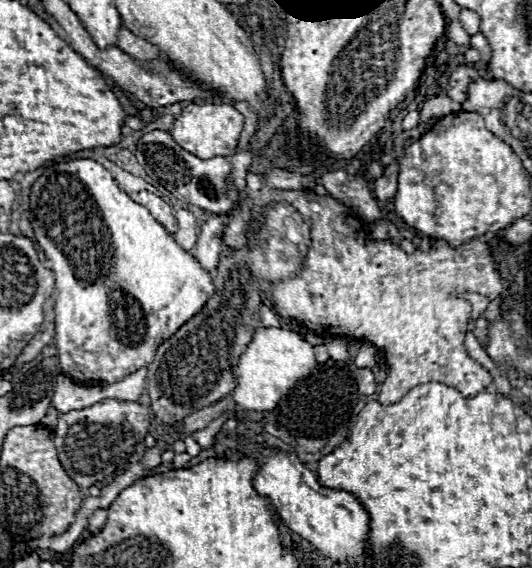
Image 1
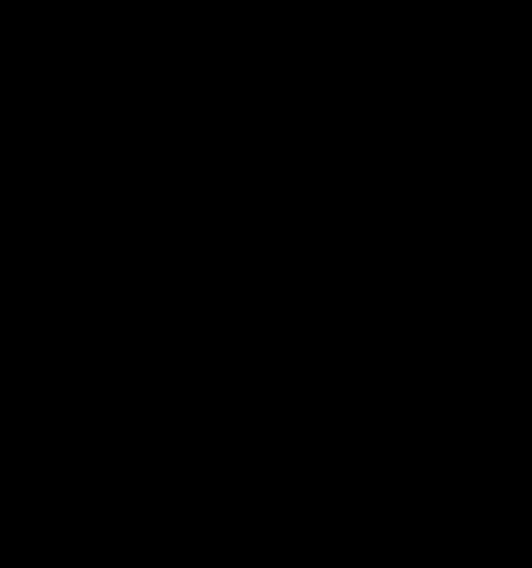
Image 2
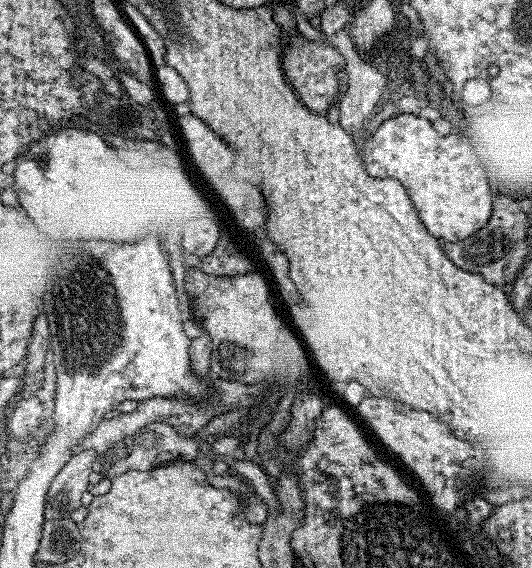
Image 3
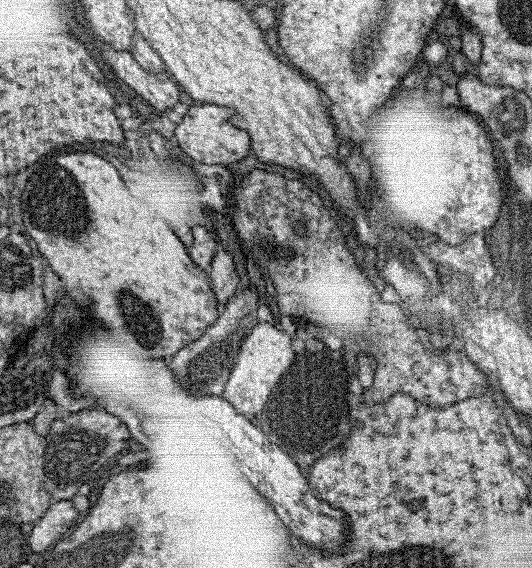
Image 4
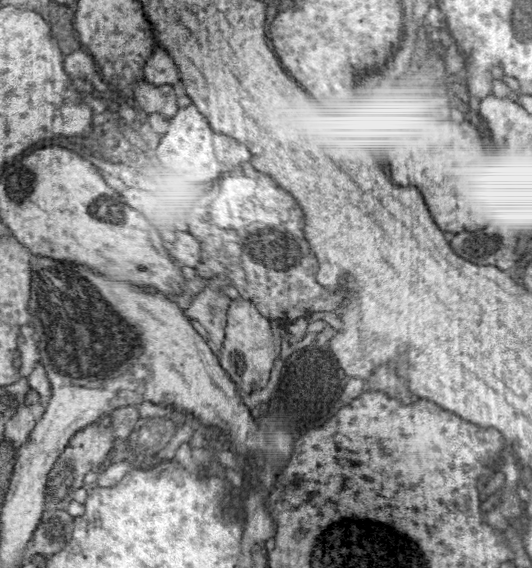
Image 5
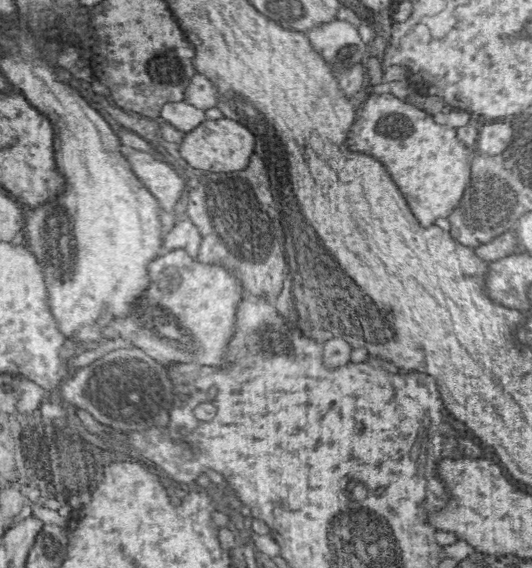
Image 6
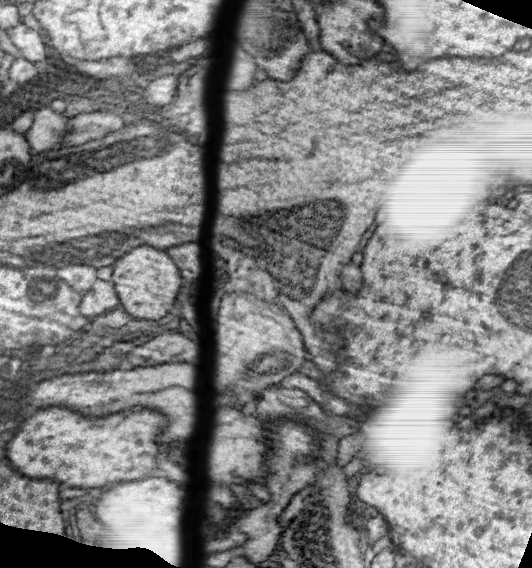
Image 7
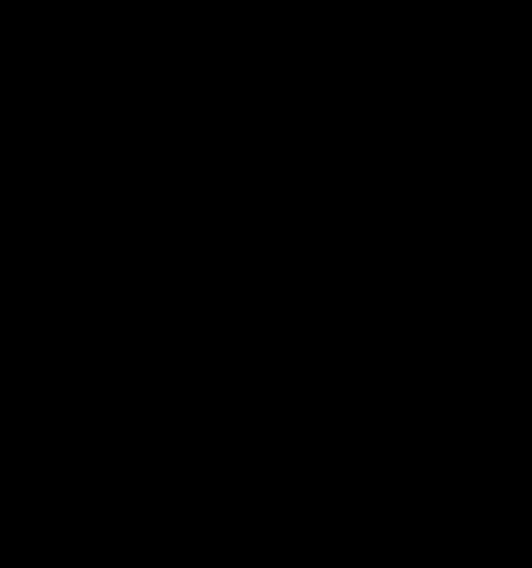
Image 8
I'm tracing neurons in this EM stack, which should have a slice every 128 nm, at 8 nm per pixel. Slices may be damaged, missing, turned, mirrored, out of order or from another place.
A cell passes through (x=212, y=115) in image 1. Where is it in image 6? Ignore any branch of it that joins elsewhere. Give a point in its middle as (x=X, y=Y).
(x=223, y=145)

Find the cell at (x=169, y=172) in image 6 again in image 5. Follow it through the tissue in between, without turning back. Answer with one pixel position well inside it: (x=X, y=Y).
(x=143, y=201)

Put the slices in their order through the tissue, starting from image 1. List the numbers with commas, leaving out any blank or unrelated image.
1, 4, 5, 3, 7, 6

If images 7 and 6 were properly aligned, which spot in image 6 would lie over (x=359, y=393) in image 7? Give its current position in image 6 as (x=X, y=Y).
(x=210, y=432)

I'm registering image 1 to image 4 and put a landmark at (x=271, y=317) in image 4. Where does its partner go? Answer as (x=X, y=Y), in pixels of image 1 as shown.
(x=270, y=318)

